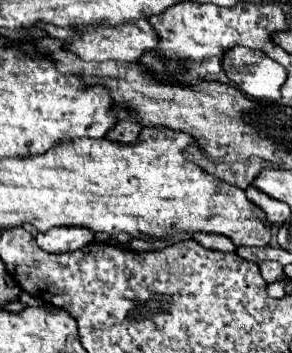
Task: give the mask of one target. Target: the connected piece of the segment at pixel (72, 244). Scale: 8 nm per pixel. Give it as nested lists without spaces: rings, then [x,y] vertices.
[[[53,228],[51,232],[39,232],[37,244],[47,252],[71,252],[91,244],[93,232],[87,228]]]

